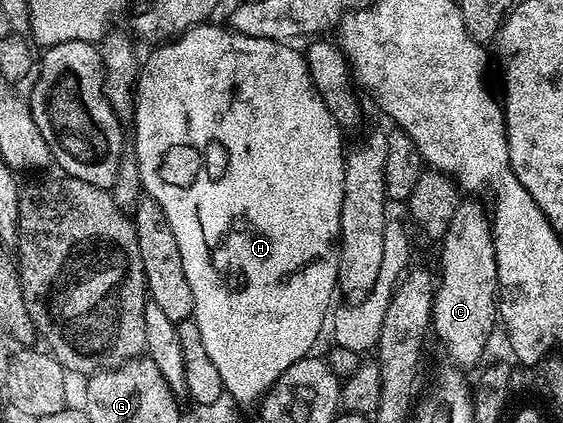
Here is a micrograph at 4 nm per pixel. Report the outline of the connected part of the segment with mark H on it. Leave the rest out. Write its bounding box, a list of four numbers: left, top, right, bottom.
[133,22,345,406]

